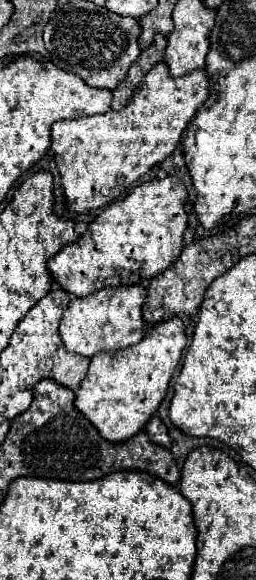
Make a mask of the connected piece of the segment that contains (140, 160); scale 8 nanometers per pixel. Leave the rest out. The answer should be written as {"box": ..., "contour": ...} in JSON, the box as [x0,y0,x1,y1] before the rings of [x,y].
{"box":[51,63,209,213],"contour":[[[159,63],[137,85],[125,109],[57,121],[51,127],[51,153],[61,173],[67,209],[73,213],[87,213],[123,197],[141,175],[173,153],[181,133],[207,95],[209,81],[205,69],[173,79],[167,65]]]}

